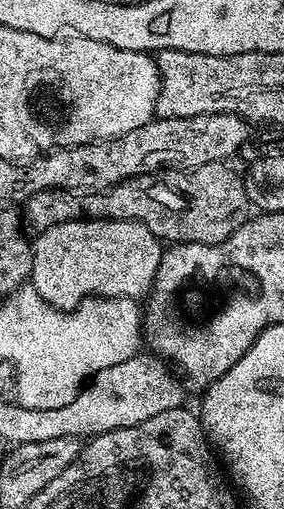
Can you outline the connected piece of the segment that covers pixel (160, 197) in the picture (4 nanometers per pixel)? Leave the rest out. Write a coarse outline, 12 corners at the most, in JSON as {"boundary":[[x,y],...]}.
{"boundary":[[226,162],[21,203],[31,235],[77,218],[218,246],[252,207]]}

